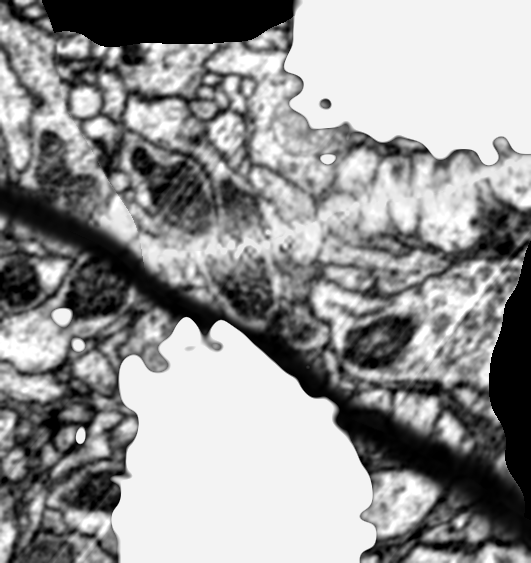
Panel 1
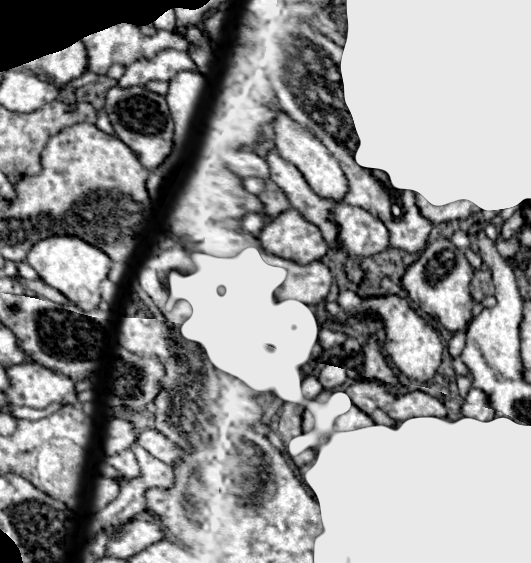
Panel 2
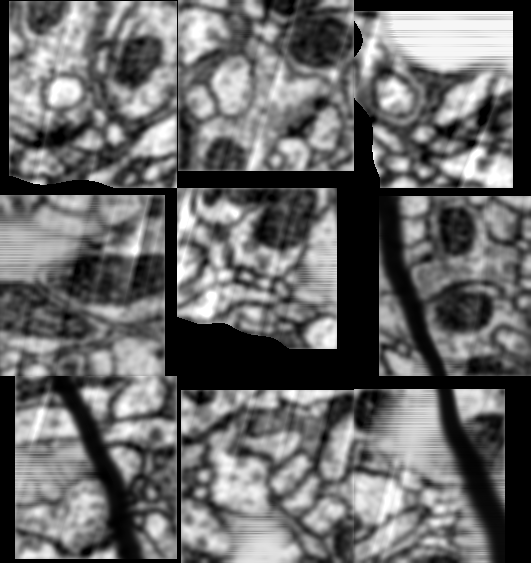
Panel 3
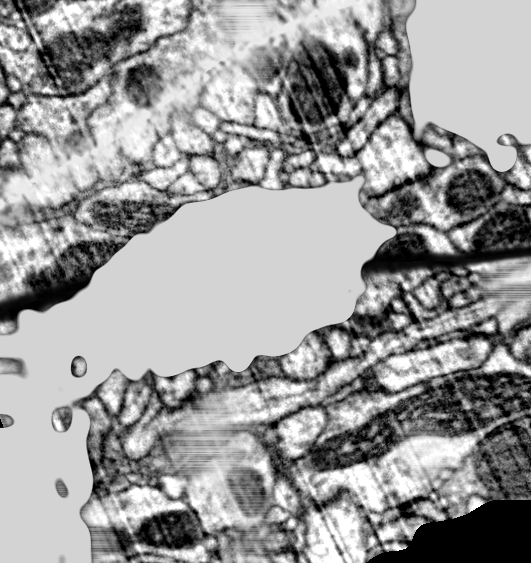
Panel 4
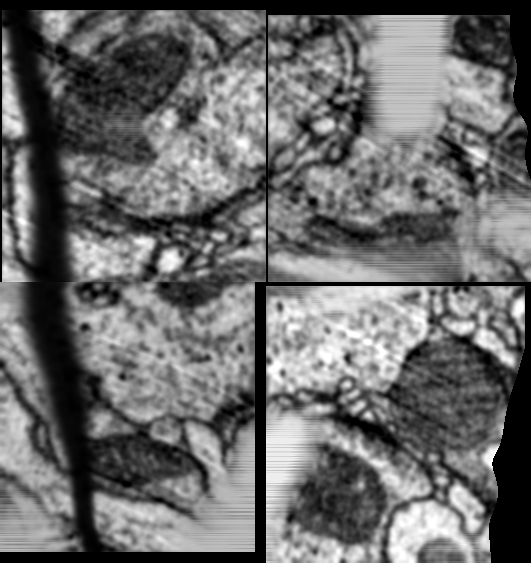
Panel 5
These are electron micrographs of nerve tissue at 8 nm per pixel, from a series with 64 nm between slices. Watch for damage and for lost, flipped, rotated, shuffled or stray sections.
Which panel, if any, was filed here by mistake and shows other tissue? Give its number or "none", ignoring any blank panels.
5

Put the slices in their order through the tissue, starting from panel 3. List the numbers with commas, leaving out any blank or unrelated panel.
3, 4, 2, 1

